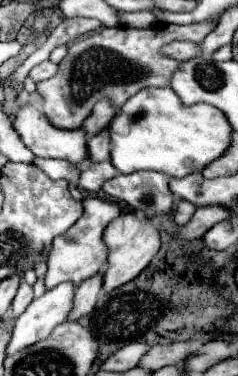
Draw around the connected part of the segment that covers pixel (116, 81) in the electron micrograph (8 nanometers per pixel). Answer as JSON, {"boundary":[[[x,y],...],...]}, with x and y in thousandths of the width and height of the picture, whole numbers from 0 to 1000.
{"boundary":[[[916,51],[824,66],[647,66],[622,77],[471,72],[429,77],[387,98],[328,104],[294,120],[286,146],[252,162],[244,194],[218,210],[160,221],[160,247],[185,258],[176,295],[218,322],[218,332],[252,343],[328,343],[420,263],[454,263],[487,290],[504,290],[597,237],[706,231],[723,194],[756,168],[681,146],[681,125],[765,104],[849,114],[908,66]]]}

